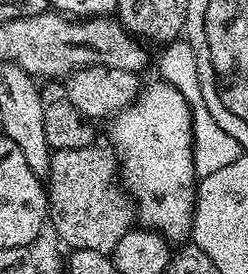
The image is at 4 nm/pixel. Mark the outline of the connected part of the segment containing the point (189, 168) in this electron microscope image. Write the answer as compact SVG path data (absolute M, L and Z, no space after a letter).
M163 80L155 81L151 86L143 85L133 104L114 115L109 123L109 145L120 167L121 185L134 203L137 221L161 234L167 242L182 244L191 237L194 228L196 173L193 164L193 110L176 88Z

